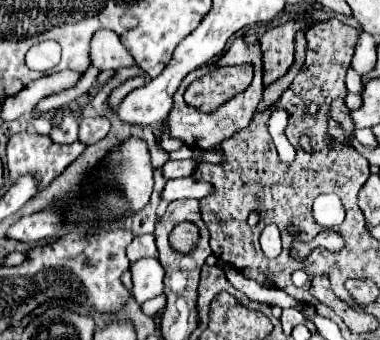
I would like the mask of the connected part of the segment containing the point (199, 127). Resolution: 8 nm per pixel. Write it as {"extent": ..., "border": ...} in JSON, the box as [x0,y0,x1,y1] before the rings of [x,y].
{"extent":[169,38,263,150],"border":[[[241,38],[235,40],[235,64],[243,64],[243,62],[251,62],[253,64],[253,70],[255,70],[255,76],[253,76],[253,82],[249,84],[249,88],[237,96],[233,96],[229,102],[225,102],[223,106],[219,106],[215,112],[211,114],[205,114],[205,112],[199,112],[197,108],[191,108],[185,104],[183,100],[183,92],[187,88],[187,82],[193,82],[195,78],[203,76],[205,72],[205,66],[187,74],[187,78],[183,78],[179,90],[175,92],[175,98],[173,98],[173,106],[171,108],[171,114],[169,114],[169,130],[171,130],[171,136],[183,140],[189,148],[203,148],[203,150],[211,150],[213,146],[221,144],[223,140],[231,138],[237,130],[241,128],[247,128],[247,124],[251,122],[253,114],[257,112],[257,104],[261,102],[263,98],[263,82],[261,82],[261,50],[259,50],[259,44],[253,44],[253,46],[247,46]]]}

